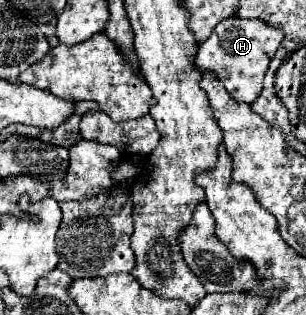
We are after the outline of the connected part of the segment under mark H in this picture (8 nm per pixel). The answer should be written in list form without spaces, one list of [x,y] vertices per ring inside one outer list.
[[[227,17],[213,29],[209,39],[199,45],[199,51],[195,55],[195,65],[199,71],[213,71],[223,81],[227,93],[235,101],[253,103],[253,99],[257,99],[257,95],[261,93],[261,81],[265,77],[269,61],[279,49],[281,39],[283,39],[281,29],[269,27],[267,23]]]

